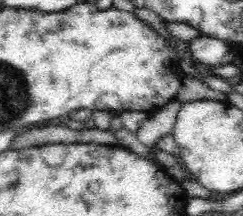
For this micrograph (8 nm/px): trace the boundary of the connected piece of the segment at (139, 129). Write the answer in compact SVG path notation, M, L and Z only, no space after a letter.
M174 97L172 102L158 109L152 118L140 119L135 128L138 142L150 147L158 137L169 135L181 103L180 99Z

